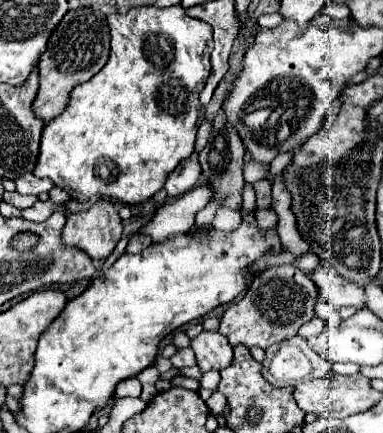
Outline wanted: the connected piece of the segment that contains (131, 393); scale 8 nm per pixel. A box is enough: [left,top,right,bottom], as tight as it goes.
[115,378,141,398]

